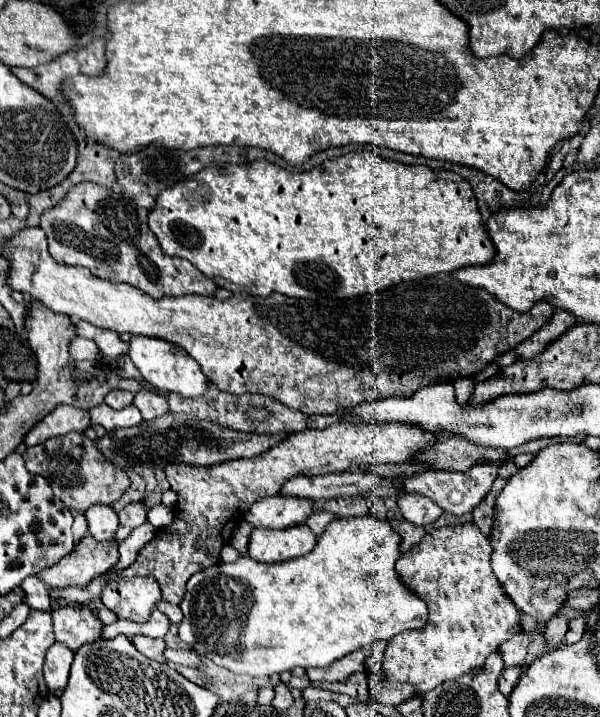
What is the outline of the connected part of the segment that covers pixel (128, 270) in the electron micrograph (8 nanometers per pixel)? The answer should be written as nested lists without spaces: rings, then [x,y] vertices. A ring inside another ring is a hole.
[[[84,182],[80,186],[74,186],[68,192],[68,198],[54,206],[52,210],[46,210],[42,214],[40,226],[44,228],[48,236],[48,252],[58,264],[66,266],[84,266],[88,268],[94,276],[110,282],[126,282],[136,288],[140,288],[144,294],[152,298],[162,298],[162,296],[186,296],[186,294],[202,294],[202,296],[214,296],[216,284],[208,280],[200,270],[196,270],[188,260],[184,258],[172,258],[166,256],[160,250],[160,244],[156,242],[156,236],[150,232],[148,222],[146,222],[148,210],[140,208],[134,204],[134,200],[116,194],[114,190],[108,190],[104,186]]]

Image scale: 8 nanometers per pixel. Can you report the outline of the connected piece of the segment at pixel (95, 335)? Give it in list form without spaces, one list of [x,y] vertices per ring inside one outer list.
[[[78,322],[78,330],[80,330],[78,336],[90,338],[98,344],[98,348],[102,350],[102,356],[104,356],[102,360],[106,364],[112,364],[114,360],[118,360],[122,354],[128,352],[128,344],[120,340],[120,334],[116,330],[98,328],[98,326],[92,326],[88,322]]]

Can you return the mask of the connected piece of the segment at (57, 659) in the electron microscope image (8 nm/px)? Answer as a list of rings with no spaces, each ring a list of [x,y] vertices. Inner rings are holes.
[[[56,642],[54,646],[50,646],[46,654],[46,664],[44,664],[44,678],[50,690],[66,686],[72,660],[74,660],[74,654],[64,644]]]

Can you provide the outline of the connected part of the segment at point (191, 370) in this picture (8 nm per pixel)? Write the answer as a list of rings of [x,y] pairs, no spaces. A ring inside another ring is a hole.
[[[132,336],[130,358],[134,366],[140,370],[142,378],[154,384],[162,392],[176,392],[184,398],[190,398],[190,396],[200,396],[206,390],[206,378],[202,376],[200,364],[180,346],[172,346],[170,342],[162,342],[158,338]]]

